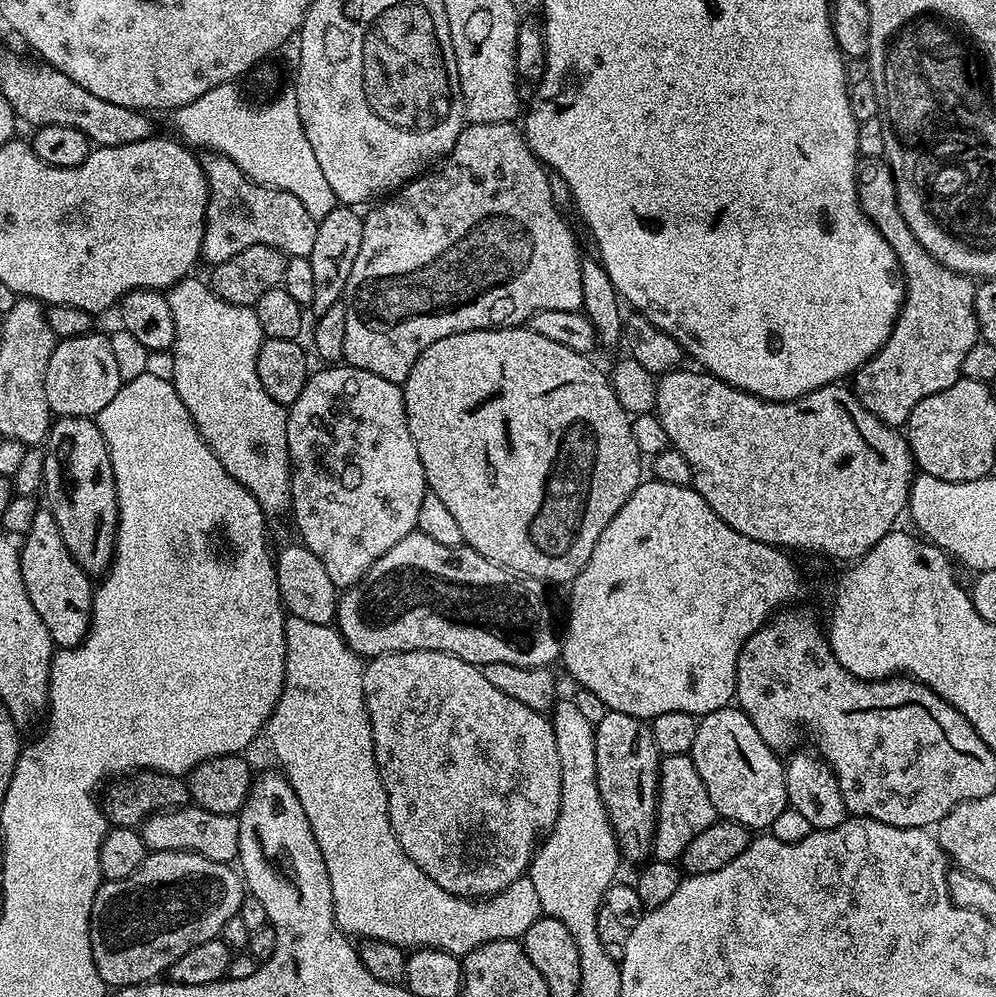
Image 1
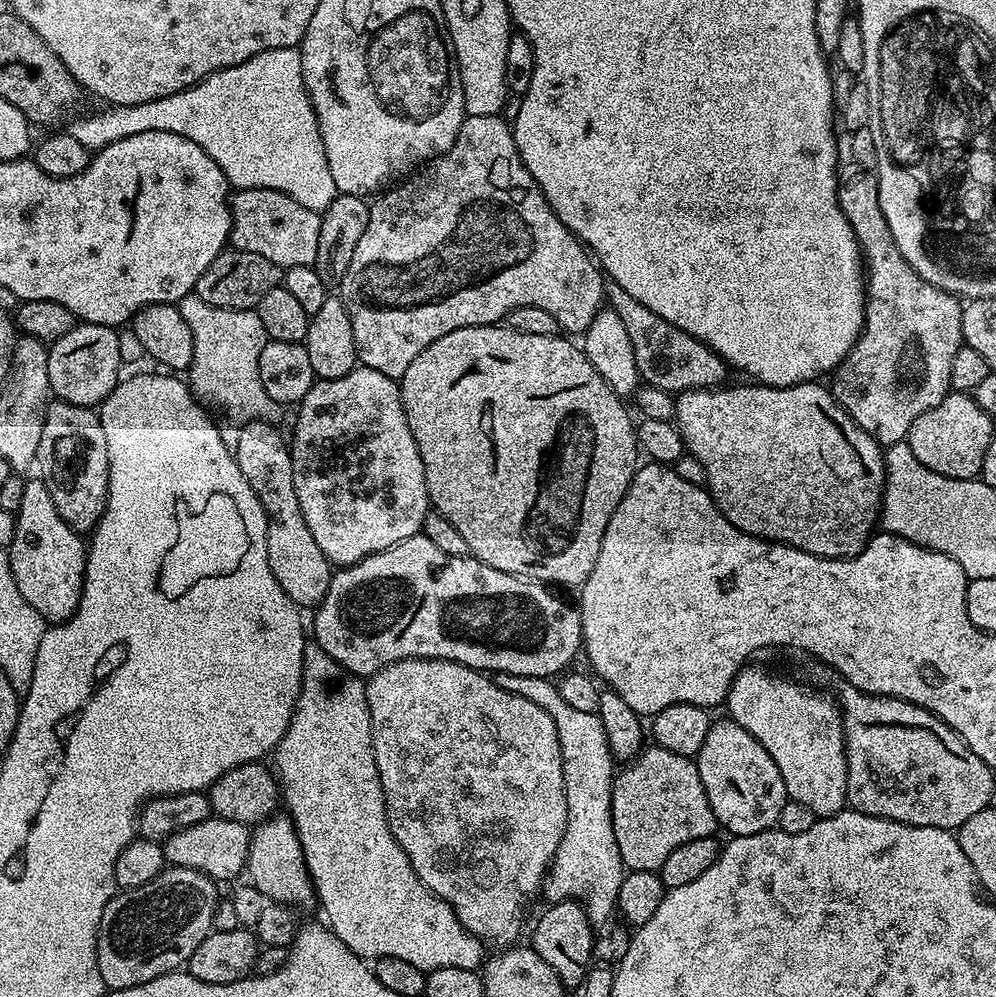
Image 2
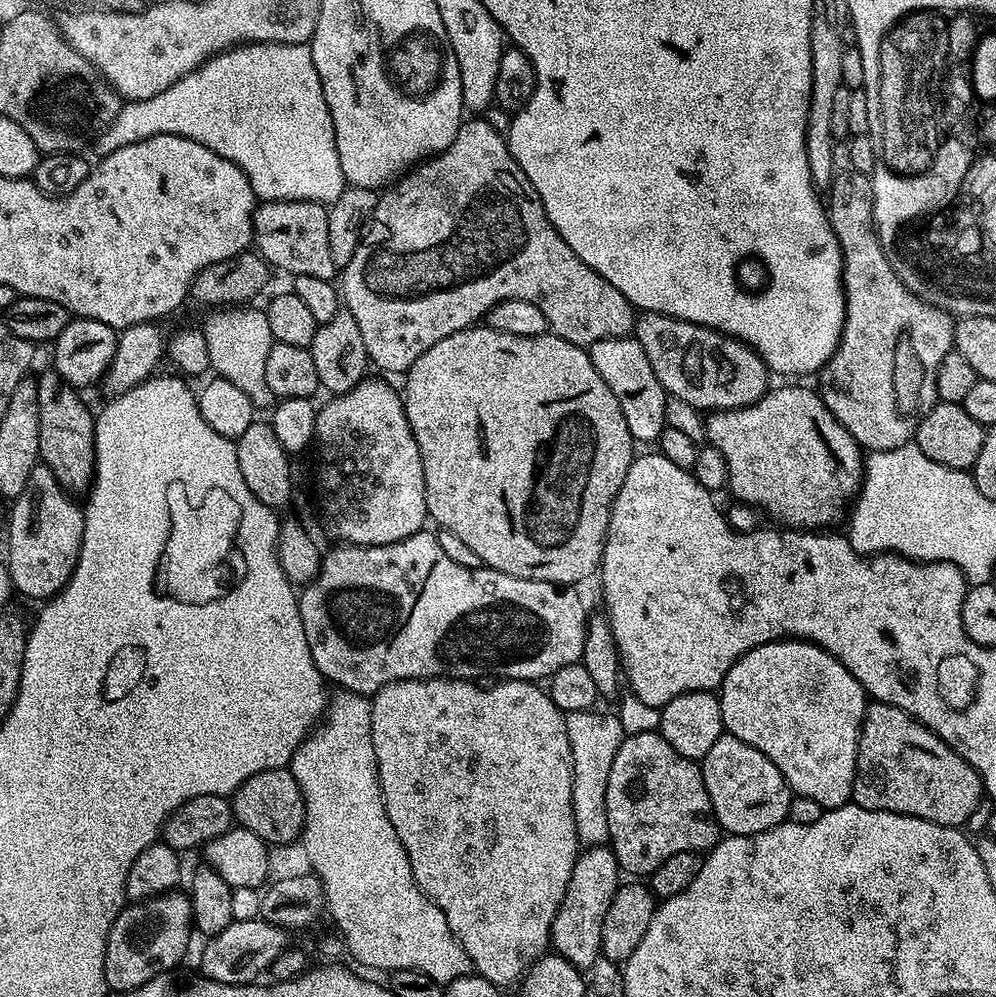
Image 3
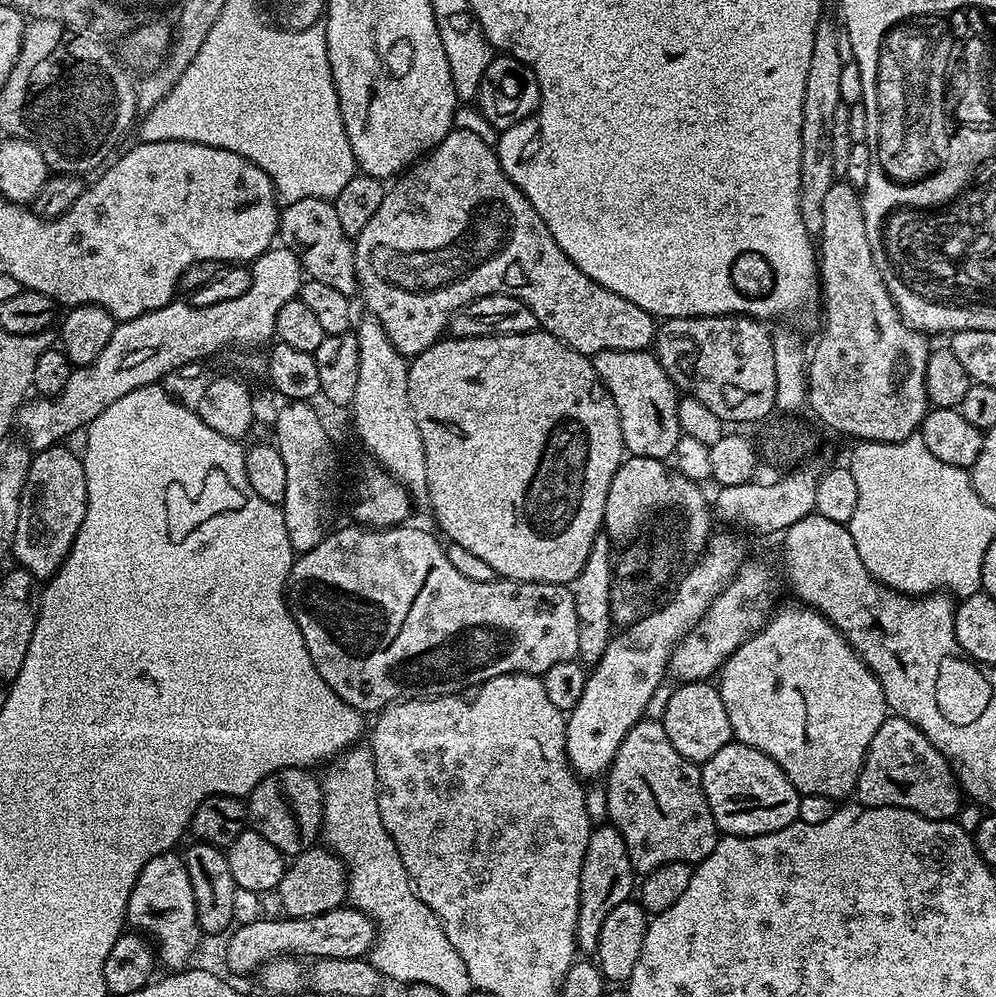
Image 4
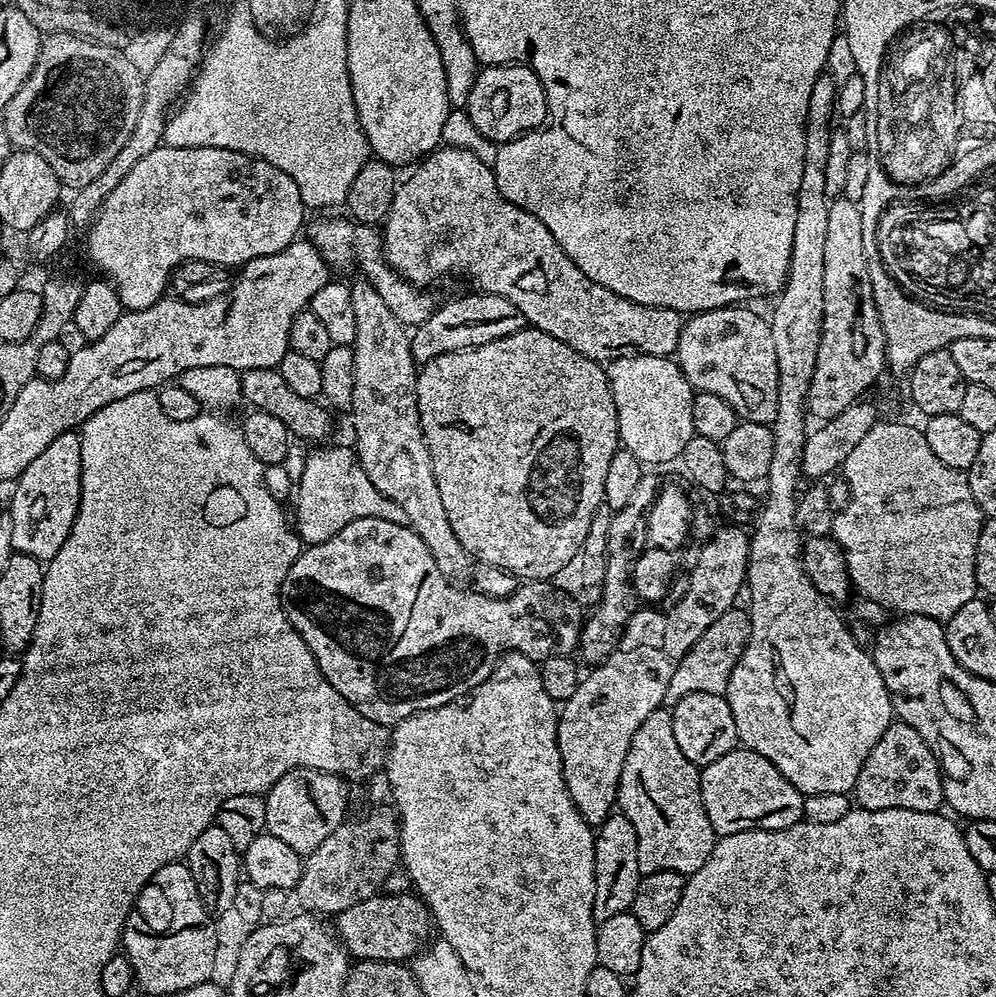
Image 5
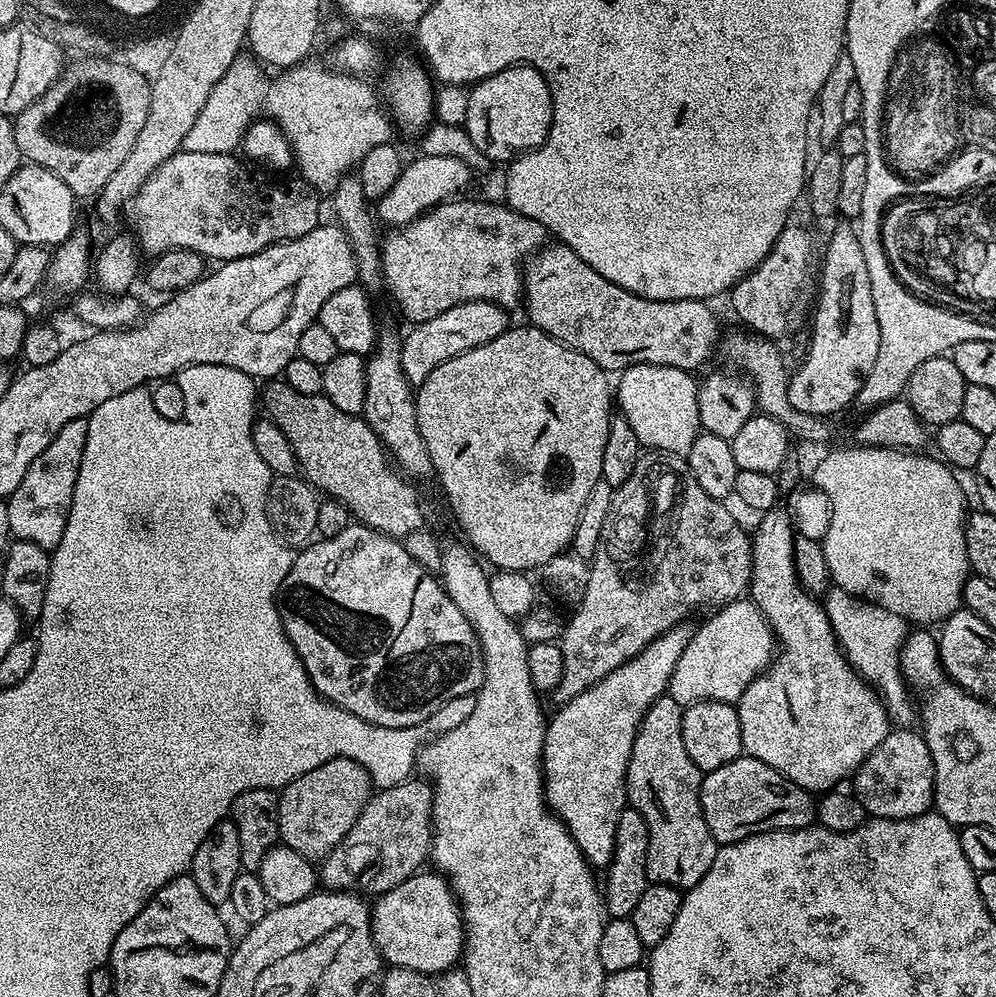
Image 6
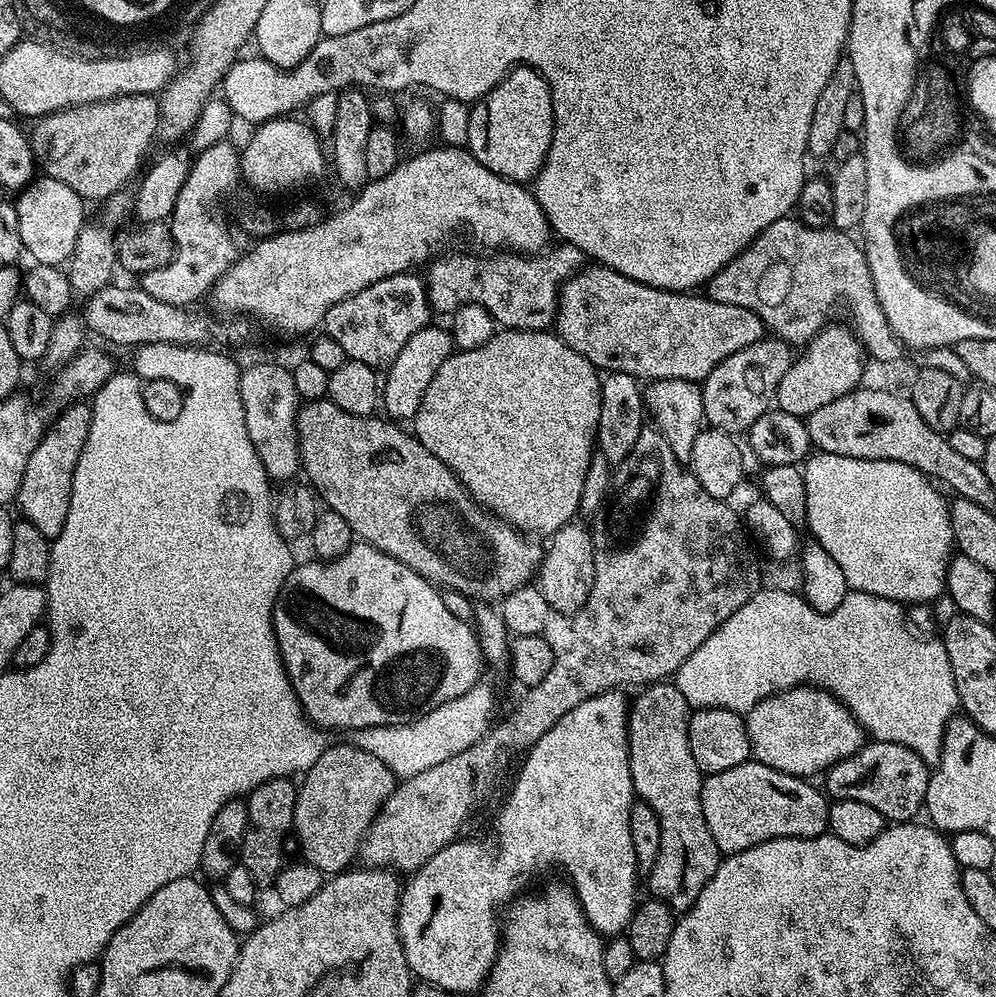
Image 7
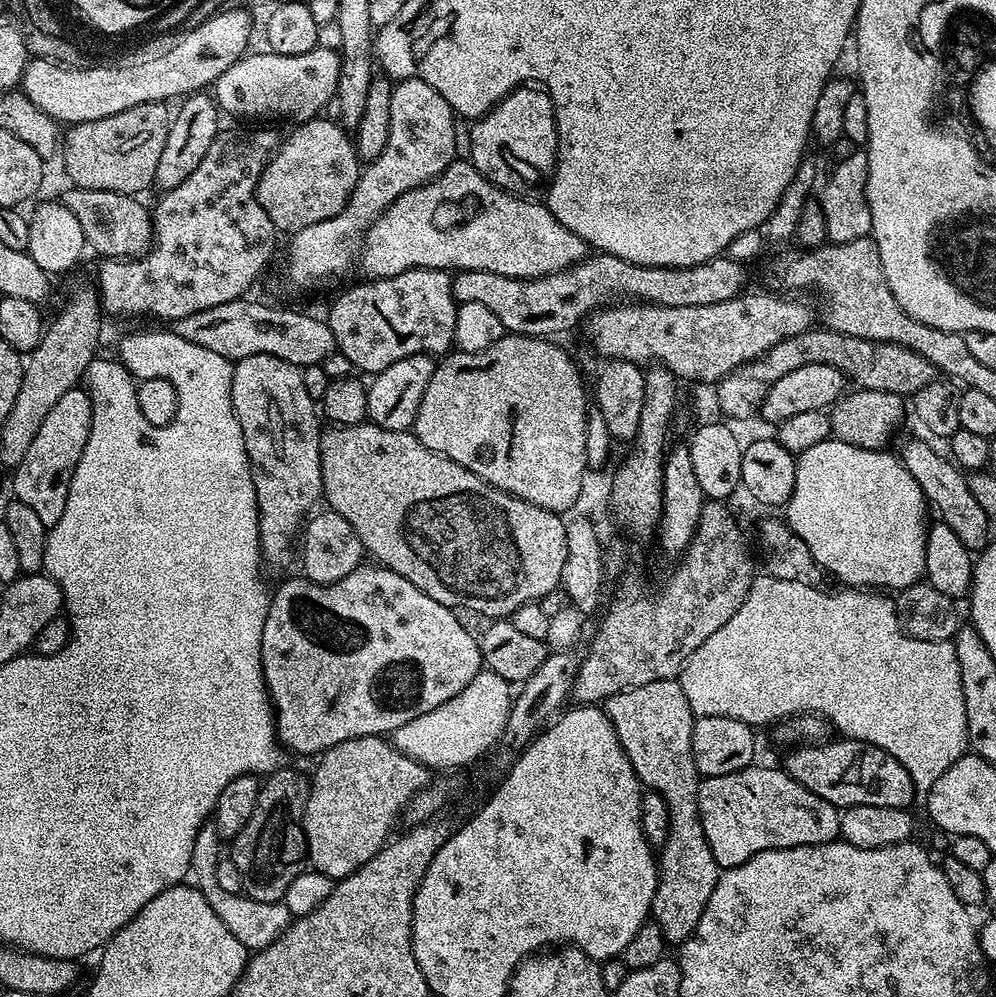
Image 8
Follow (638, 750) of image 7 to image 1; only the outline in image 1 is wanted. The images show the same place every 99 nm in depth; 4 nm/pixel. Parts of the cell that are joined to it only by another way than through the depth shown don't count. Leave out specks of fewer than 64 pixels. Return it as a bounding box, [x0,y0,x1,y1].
[651,755,718,861]

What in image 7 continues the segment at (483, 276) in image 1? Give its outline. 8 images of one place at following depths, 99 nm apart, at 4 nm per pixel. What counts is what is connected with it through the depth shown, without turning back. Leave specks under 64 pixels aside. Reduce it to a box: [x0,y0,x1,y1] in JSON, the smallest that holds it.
[556,266,765,382]

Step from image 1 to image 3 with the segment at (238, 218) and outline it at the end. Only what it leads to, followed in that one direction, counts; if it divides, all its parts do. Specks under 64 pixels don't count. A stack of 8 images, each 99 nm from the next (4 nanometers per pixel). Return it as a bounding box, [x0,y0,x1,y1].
[252,200,338,279]

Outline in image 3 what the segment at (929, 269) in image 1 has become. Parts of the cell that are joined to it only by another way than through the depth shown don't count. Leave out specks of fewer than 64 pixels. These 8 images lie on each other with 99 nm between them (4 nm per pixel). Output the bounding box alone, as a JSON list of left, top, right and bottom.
[818,171,956,452]

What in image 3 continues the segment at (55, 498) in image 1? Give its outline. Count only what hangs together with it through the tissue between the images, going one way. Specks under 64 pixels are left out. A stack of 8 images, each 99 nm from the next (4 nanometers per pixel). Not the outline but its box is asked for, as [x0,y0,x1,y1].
[35,370,96,494]

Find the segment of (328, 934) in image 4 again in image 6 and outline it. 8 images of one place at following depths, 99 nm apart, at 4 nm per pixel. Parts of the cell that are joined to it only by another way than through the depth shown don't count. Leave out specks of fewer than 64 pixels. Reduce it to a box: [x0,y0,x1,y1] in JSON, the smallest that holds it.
[370,870,464,974]

